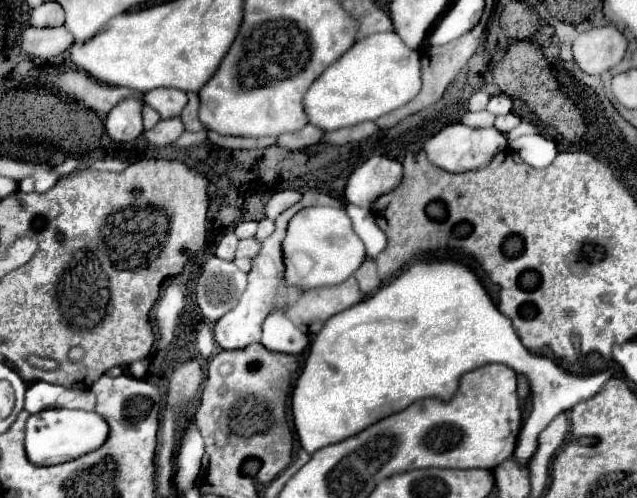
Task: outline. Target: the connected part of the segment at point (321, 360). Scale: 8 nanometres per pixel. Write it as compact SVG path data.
M414 259L408 269L394 277L388 285L382 285L372 297L328 319L316 335L304 371L292 393L292 413L294 427L300 437L298 441L312 455L326 445L334 445L356 435L366 425L402 411L418 399L450 399L458 387L460 375L488 363L504 363L516 373L524 373L530 381L532 413L522 425L514 453L516 460L524 466L536 453L538 435L552 417L562 411L570 411L586 399L592 399L600 393L604 383L616 375L616 369L578 375L562 369L554 359L530 353L514 333L510 319L496 309L478 275L468 265L454 259Z

